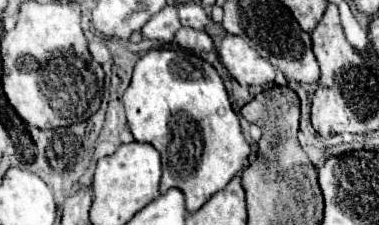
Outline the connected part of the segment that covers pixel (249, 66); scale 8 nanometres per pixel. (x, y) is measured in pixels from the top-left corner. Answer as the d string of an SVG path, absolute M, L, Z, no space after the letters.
M226 35L218 47L220 61L228 73L244 87L266 85L276 77L276 69L262 59L242 37Z

